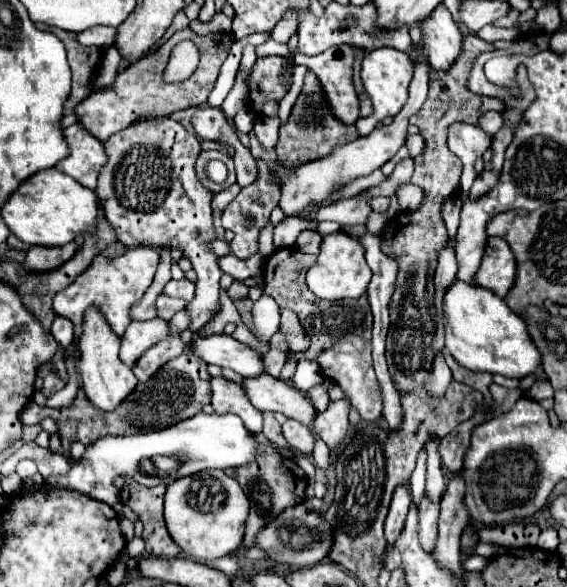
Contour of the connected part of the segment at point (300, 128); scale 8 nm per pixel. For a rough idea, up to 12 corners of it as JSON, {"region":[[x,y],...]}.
{"region":[[308,72],[290,120],[280,126],[278,162],[324,158],[358,138],[330,114]]}

